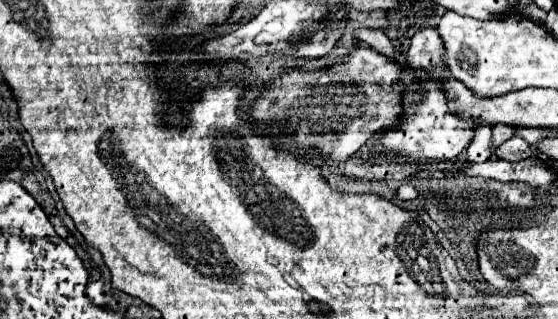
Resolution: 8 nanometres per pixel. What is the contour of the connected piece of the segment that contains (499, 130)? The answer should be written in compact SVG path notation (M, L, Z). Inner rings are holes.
M495 125L493 127L493 137L491 137L491 145L493 147L499 147L503 141L507 141L507 139L513 137L513 131L507 129L507 127L509 125Z

